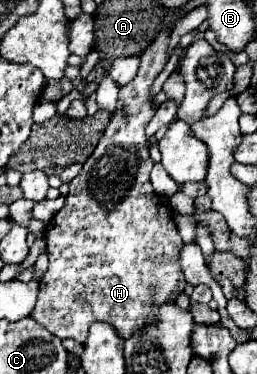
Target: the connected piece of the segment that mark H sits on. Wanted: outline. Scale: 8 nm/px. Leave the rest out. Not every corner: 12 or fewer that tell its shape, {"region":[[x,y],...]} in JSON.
{"region":[[141,55],[65,207],[31,317],[121,337],[185,289],[183,241],[151,187]]}

